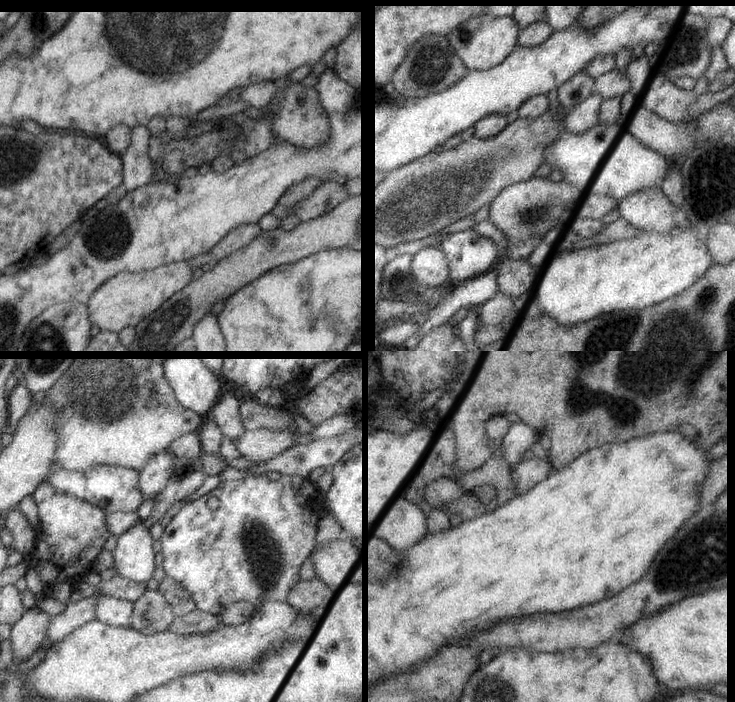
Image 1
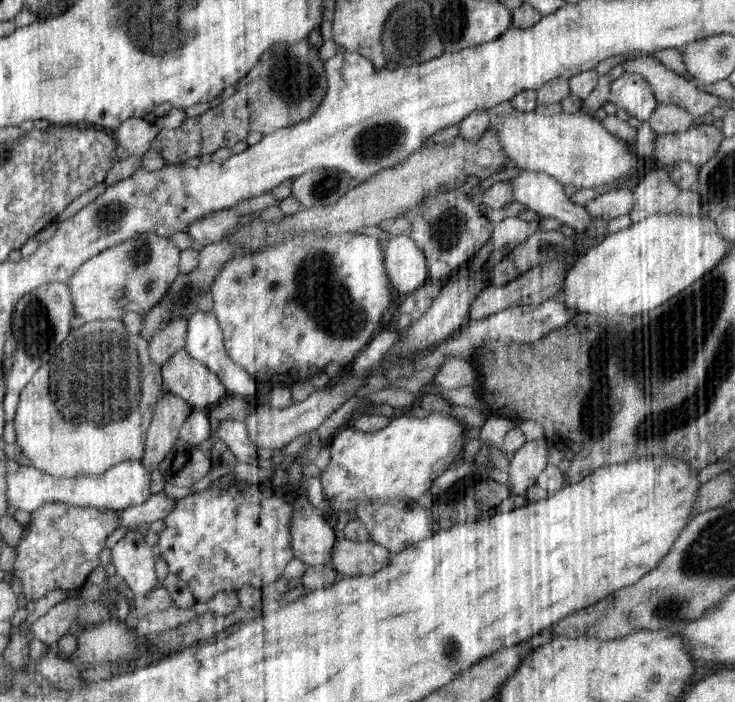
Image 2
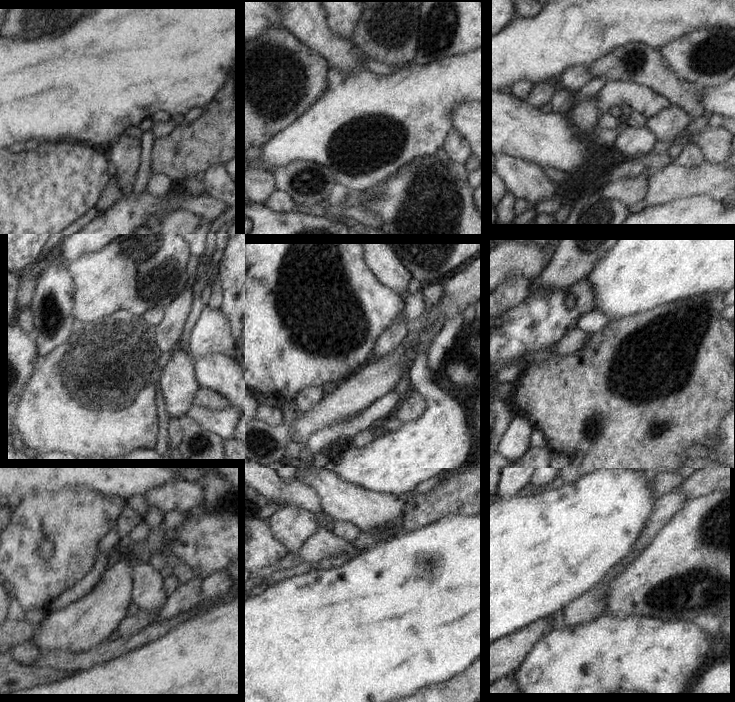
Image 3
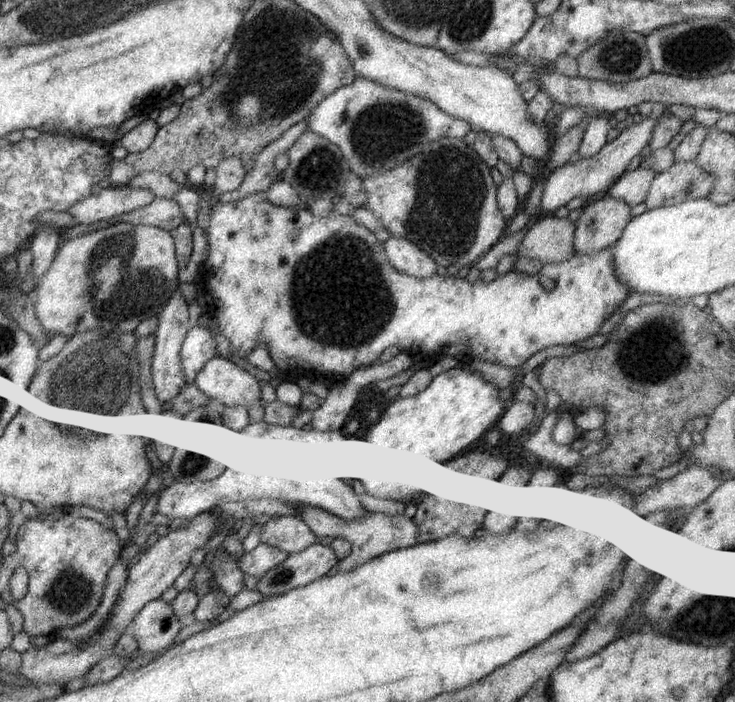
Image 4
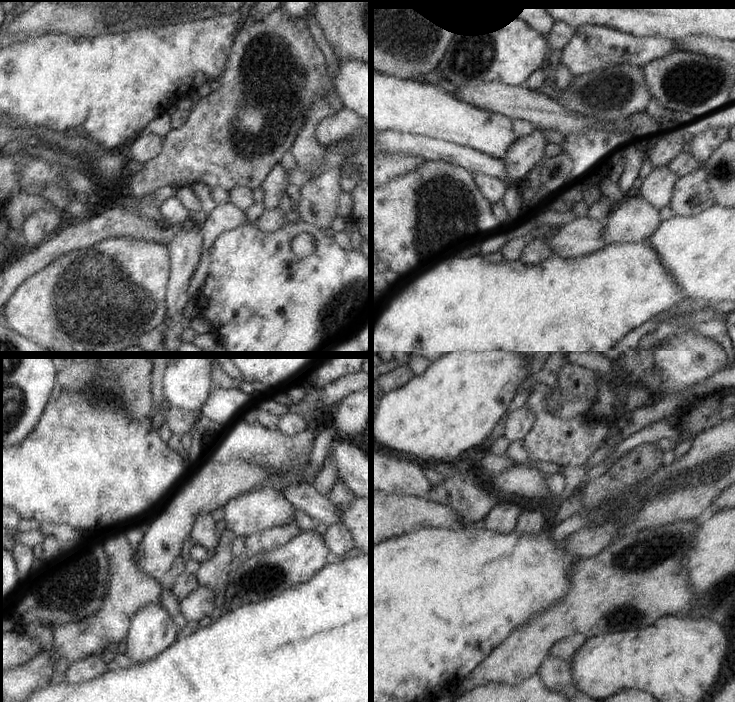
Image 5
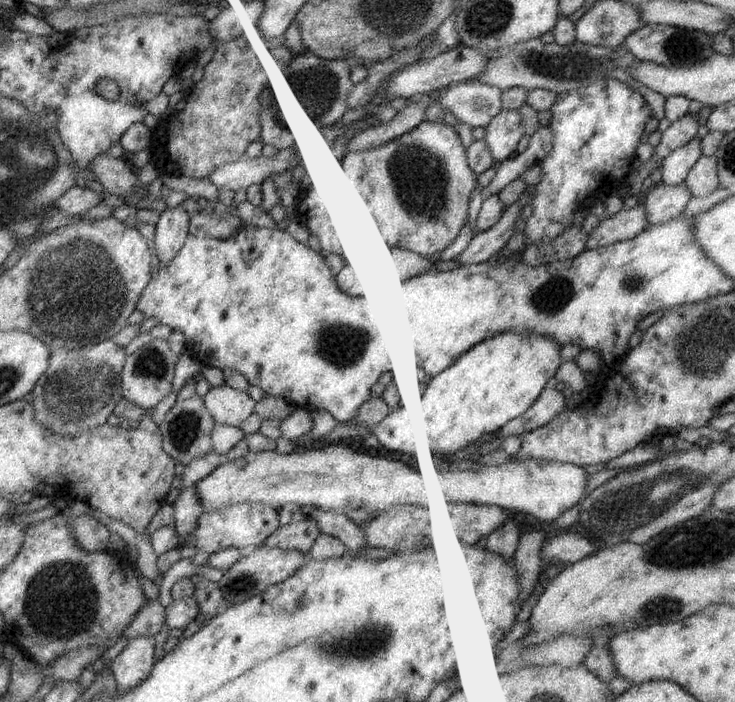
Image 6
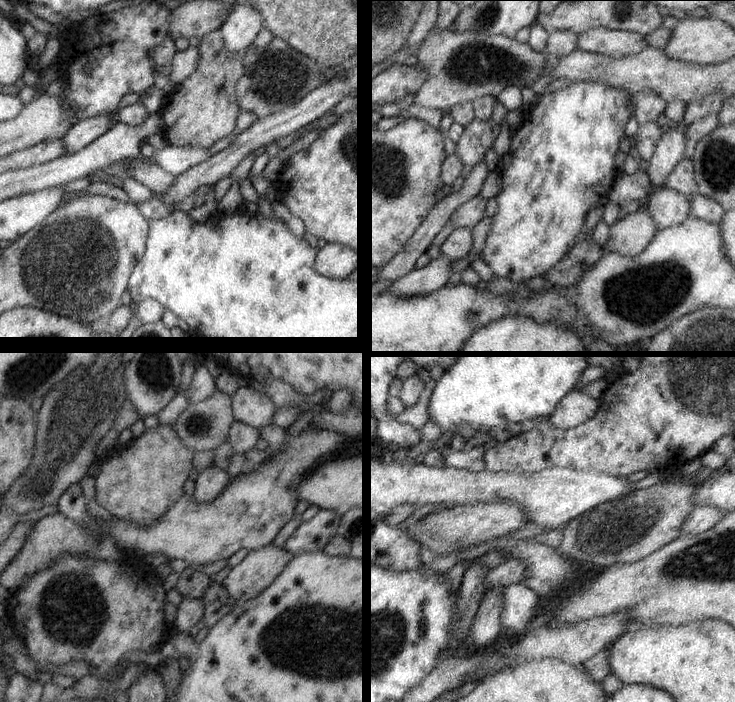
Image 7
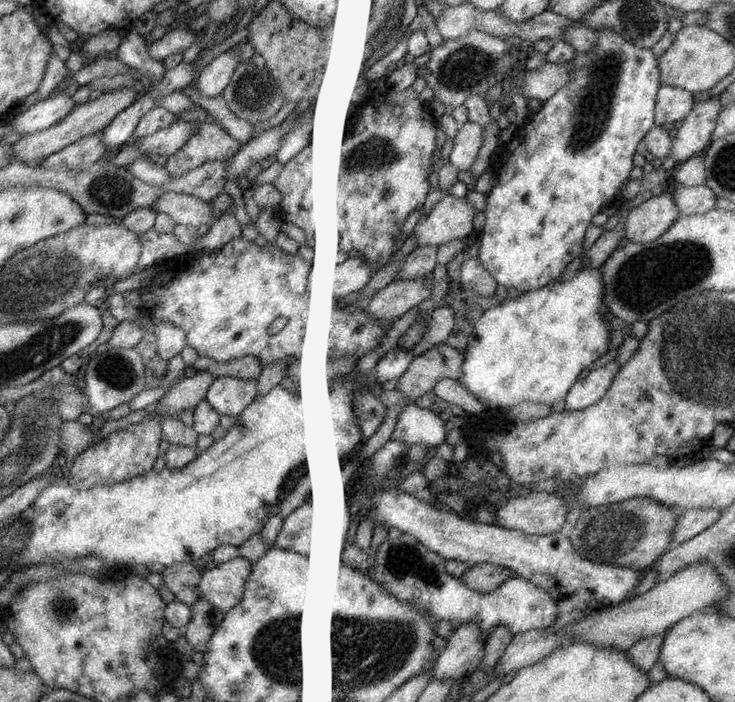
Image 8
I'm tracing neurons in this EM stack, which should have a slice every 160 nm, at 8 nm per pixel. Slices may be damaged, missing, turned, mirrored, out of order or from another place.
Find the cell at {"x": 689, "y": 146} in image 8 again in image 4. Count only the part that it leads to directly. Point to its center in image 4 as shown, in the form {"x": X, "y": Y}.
{"x": 634, "y": 187}

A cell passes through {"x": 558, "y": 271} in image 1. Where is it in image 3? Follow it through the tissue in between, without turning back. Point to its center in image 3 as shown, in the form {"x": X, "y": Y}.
{"x": 665, "y": 259}

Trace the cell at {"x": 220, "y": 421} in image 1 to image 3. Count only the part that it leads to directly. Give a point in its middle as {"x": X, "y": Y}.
{"x": 252, "y": 468}

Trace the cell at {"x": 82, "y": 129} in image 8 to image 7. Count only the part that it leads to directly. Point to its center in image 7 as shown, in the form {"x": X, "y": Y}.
{"x": 44, "y": 120}

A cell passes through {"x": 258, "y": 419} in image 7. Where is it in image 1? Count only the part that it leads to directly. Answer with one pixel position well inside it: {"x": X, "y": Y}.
{"x": 196, "y": 386}

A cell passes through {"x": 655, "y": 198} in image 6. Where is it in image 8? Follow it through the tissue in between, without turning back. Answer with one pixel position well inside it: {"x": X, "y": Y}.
{"x": 688, "y": 201}

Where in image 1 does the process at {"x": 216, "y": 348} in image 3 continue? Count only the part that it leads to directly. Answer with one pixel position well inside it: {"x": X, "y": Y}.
{"x": 210, "y": 344}

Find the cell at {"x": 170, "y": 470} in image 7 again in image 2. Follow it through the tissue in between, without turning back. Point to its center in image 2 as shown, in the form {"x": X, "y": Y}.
{"x": 91, "y": 407}

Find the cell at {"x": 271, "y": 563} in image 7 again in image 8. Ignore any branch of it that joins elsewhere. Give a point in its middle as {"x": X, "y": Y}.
{"x": 224, "y": 583}

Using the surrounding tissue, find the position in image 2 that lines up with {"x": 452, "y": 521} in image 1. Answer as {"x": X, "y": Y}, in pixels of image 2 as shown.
{"x": 469, "y": 528}

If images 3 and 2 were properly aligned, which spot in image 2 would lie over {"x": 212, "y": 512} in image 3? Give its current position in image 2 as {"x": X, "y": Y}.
{"x": 215, "y": 523}

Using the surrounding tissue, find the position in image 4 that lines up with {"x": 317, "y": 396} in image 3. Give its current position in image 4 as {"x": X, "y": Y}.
{"x": 334, "y": 370}

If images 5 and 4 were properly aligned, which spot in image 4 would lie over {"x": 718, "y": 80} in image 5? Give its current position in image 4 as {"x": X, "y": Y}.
{"x": 702, "y": 47}

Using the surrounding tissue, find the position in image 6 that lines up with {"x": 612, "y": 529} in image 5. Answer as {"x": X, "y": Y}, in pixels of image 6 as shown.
{"x": 631, "y": 526}

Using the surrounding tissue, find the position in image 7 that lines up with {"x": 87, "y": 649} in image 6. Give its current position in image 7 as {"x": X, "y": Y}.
{"x": 96, "y": 644}

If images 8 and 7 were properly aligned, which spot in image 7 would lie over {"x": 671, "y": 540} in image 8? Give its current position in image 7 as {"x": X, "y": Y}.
{"x": 653, "y": 546}

